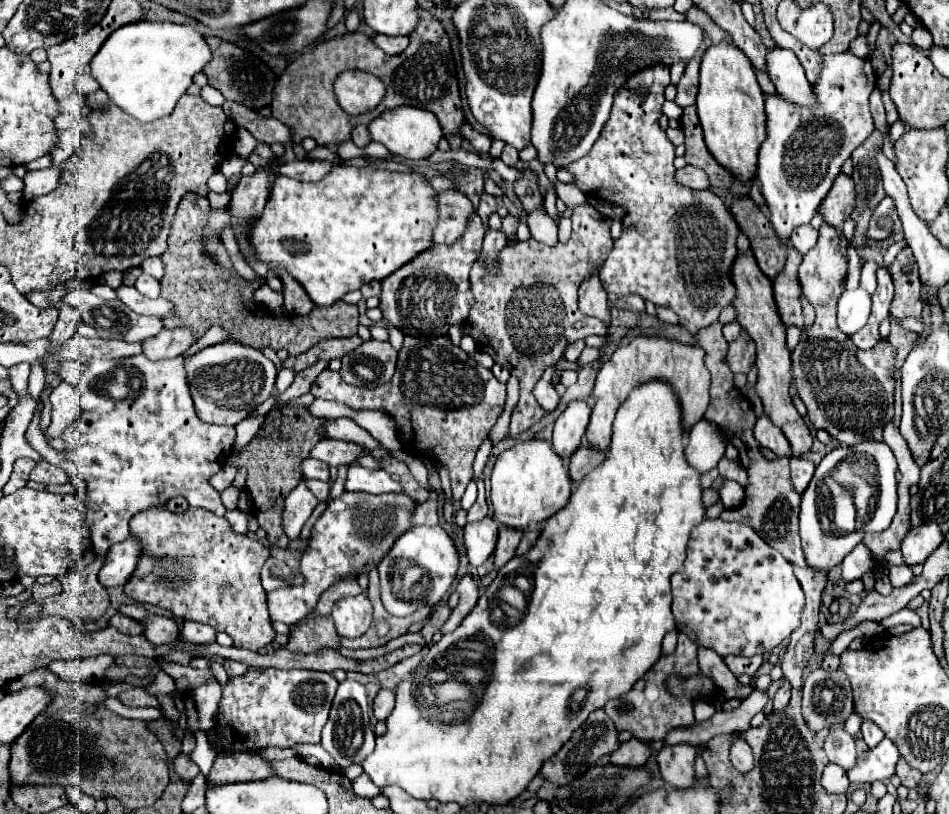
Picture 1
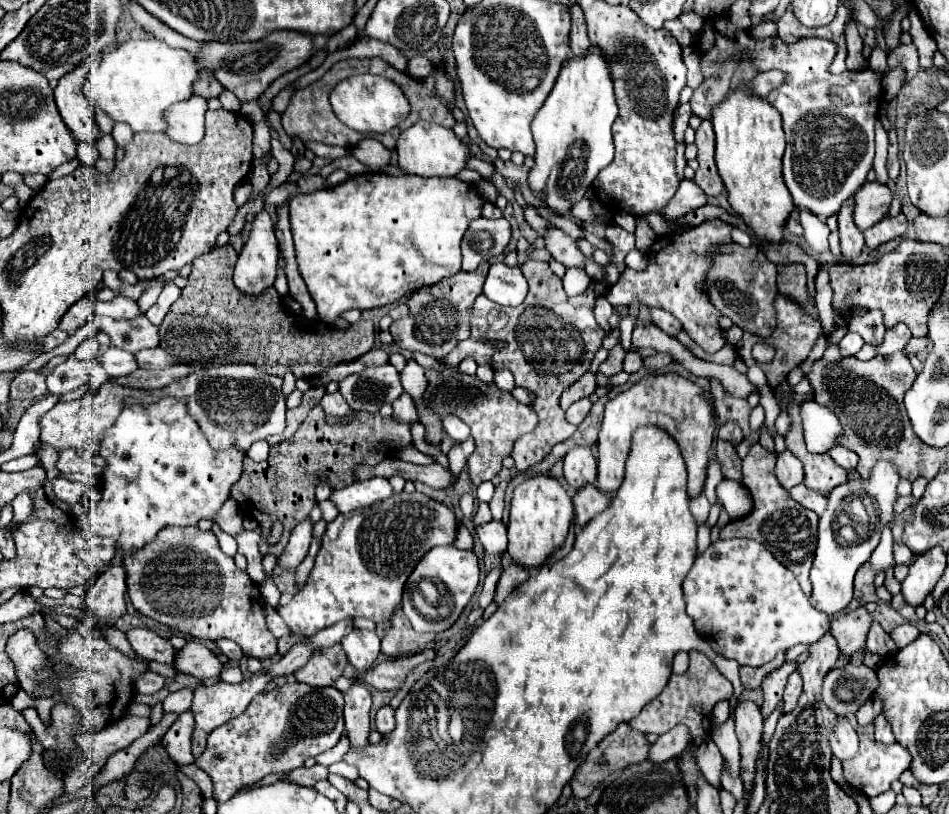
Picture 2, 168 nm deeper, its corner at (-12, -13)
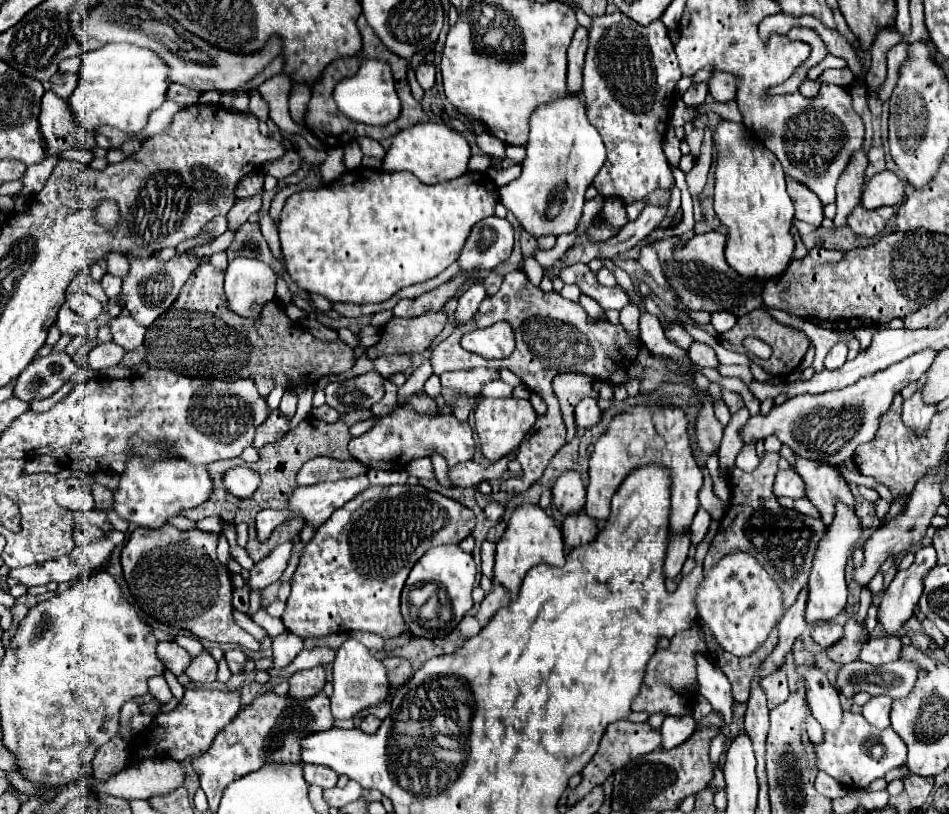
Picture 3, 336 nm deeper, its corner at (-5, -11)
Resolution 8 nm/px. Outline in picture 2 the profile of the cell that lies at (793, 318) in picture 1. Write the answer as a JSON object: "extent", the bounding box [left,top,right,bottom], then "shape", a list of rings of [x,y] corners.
{"extent":[735,294,821,388],"shape":[[[779,294],[777,300],[775,300],[775,308],[777,308],[777,330],[775,330],[773,336],[769,336],[769,338],[757,338],[757,336],[745,332],[743,338],[741,338],[741,342],[735,346],[737,354],[743,358],[743,362],[745,362],[747,366],[753,364],[751,348],[753,348],[757,342],[763,342],[763,344],[775,348],[775,358],[773,358],[773,362],[765,364],[765,374],[767,374],[767,382],[769,382],[771,388],[775,388],[777,384],[781,384],[781,380],[785,380],[785,376],[787,376],[797,364],[801,364],[801,362],[807,358],[809,350],[813,348],[813,344],[815,344],[815,340],[817,340],[817,336],[819,336],[819,332],[821,332],[819,320],[813,320],[813,318],[805,312],[805,308],[801,308],[801,304],[797,304],[795,300],[789,300],[787,296],[781,296],[781,294]]]}

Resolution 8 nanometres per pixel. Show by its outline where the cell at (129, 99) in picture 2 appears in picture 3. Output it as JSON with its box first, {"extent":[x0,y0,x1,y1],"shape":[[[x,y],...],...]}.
{"extent":[68,44,170,132],"shape":[[[104,44],[102,48],[84,54],[78,76],[78,88],[68,98],[68,106],[74,122],[86,132],[96,132],[106,124],[124,132],[140,132],[146,126],[150,112],[158,110],[166,100],[170,84],[166,64],[152,50],[134,44]]]}

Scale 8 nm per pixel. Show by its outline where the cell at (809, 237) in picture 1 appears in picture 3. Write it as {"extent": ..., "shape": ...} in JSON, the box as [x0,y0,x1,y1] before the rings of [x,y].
{"extent":[788,178,822,224],"shape":[[[792,178],[788,182],[788,194],[796,208],[796,220],[804,220],[810,224],[822,224],[822,204],[818,202],[818,196],[812,190],[806,190],[800,182],[794,182]]]}

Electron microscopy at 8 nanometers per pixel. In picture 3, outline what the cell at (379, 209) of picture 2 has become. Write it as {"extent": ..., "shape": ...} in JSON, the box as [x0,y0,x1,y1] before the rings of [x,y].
{"extent":[278,168,500,304],"shape":[[[356,168],[356,170],[348,170],[342,178],[338,178],[332,184],[326,184],[318,190],[302,190],[292,194],[280,216],[278,216],[278,236],[280,236],[280,248],[282,248],[282,258],[284,258],[284,268],[288,272],[288,276],[292,278],[292,282],[298,284],[298,288],[306,290],[306,292],[316,292],[326,296],[330,302],[352,302],[352,304],[374,304],[374,302],[384,302],[390,300],[398,290],[418,284],[418,282],[426,282],[434,276],[438,276],[442,270],[446,270],[452,262],[458,260],[460,250],[470,234],[470,230],[474,228],[474,224],[478,224],[480,220],[488,218],[494,214],[494,208],[498,204],[500,196],[496,190],[494,180],[486,174],[486,172],[466,172],[464,176],[456,178],[456,180],[448,180],[442,184],[422,184],[414,174],[410,172],[384,172],[384,170],[372,170],[372,168]]]}

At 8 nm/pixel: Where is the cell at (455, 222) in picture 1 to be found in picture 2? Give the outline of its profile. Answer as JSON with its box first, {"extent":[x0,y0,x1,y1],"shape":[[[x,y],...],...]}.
{"extent":[461,216,511,270],"shape":[[[481,216],[473,220],[461,240],[463,270],[475,270],[481,260],[501,256],[505,252],[505,246],[509,244],[509,238],[511,228],[505,218],[489,220]]]}

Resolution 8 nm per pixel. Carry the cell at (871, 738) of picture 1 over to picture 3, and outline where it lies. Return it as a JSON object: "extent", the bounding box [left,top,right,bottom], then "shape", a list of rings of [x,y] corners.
{"extent":[862,696,892,728],"shape":[[[874,696],[862,706],[864,718],[876,726],[876,728],[888,728],[890,726],[890,708],[892,708],[892,698],[890,696]]]}

